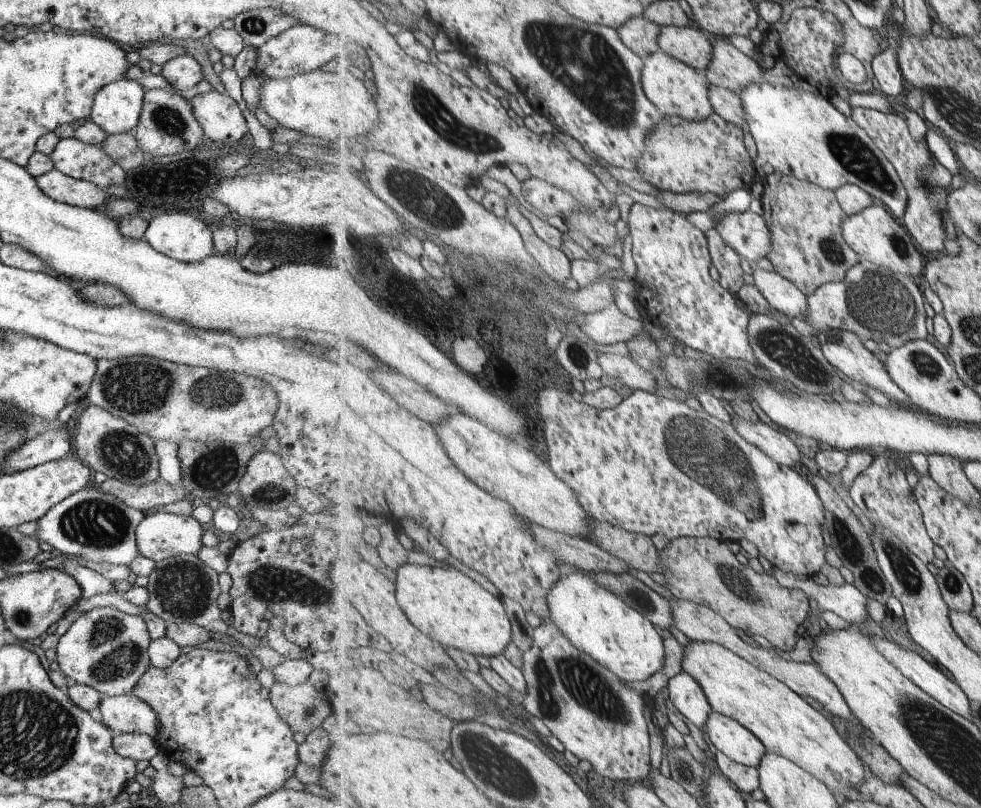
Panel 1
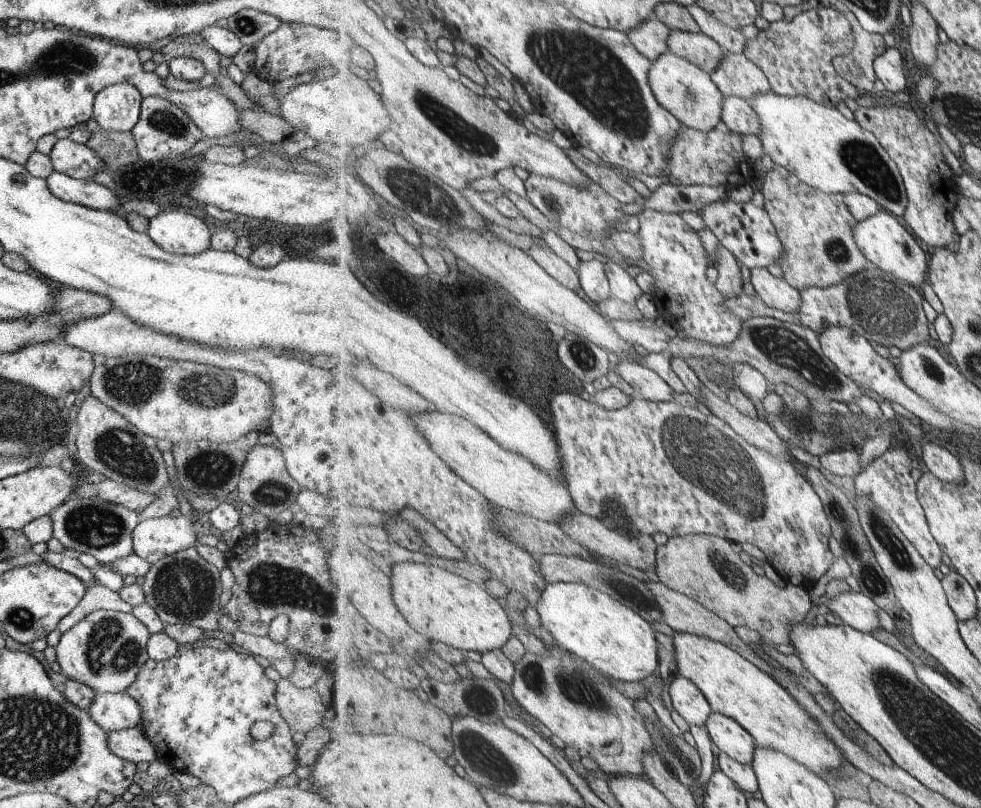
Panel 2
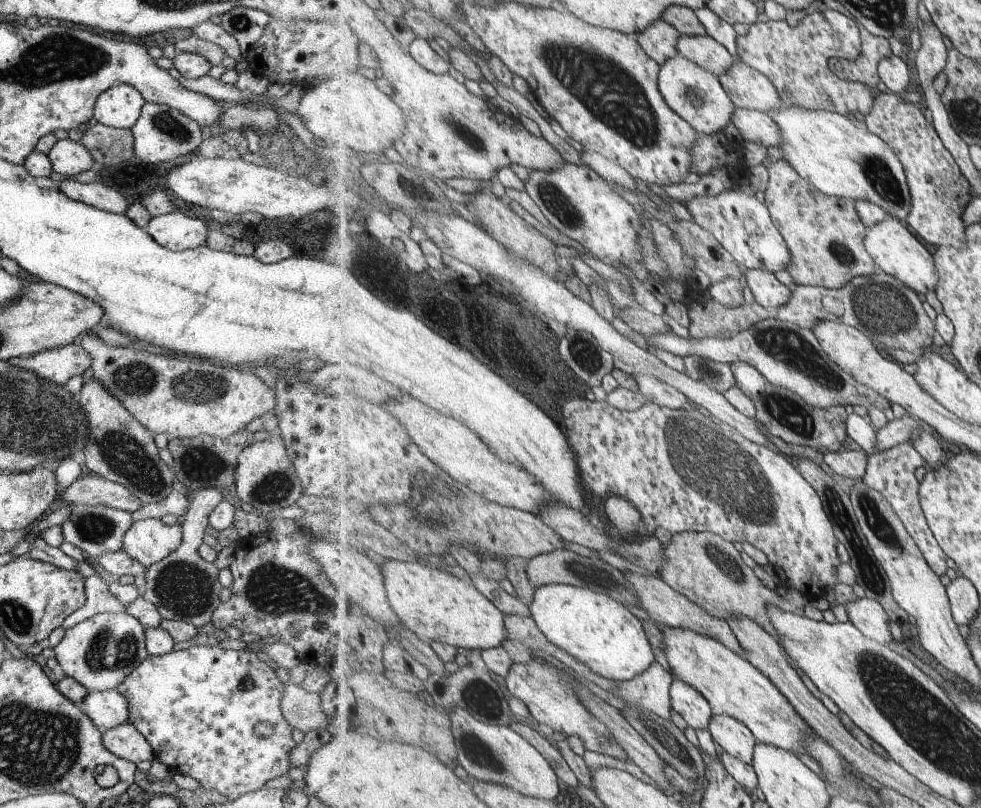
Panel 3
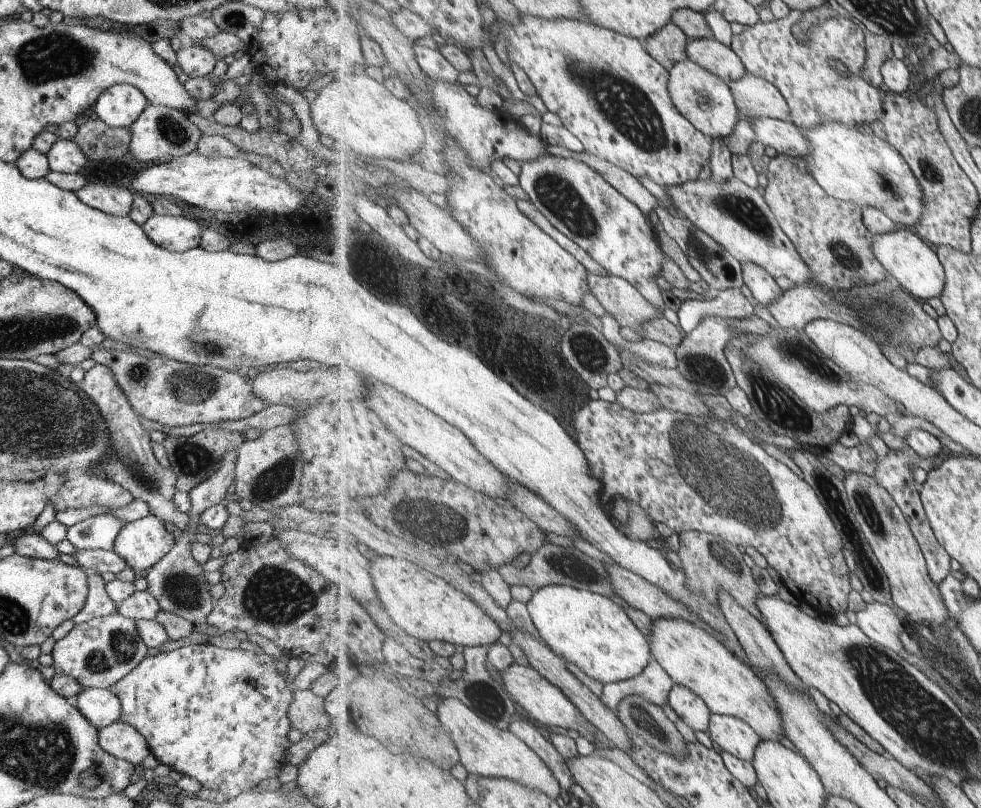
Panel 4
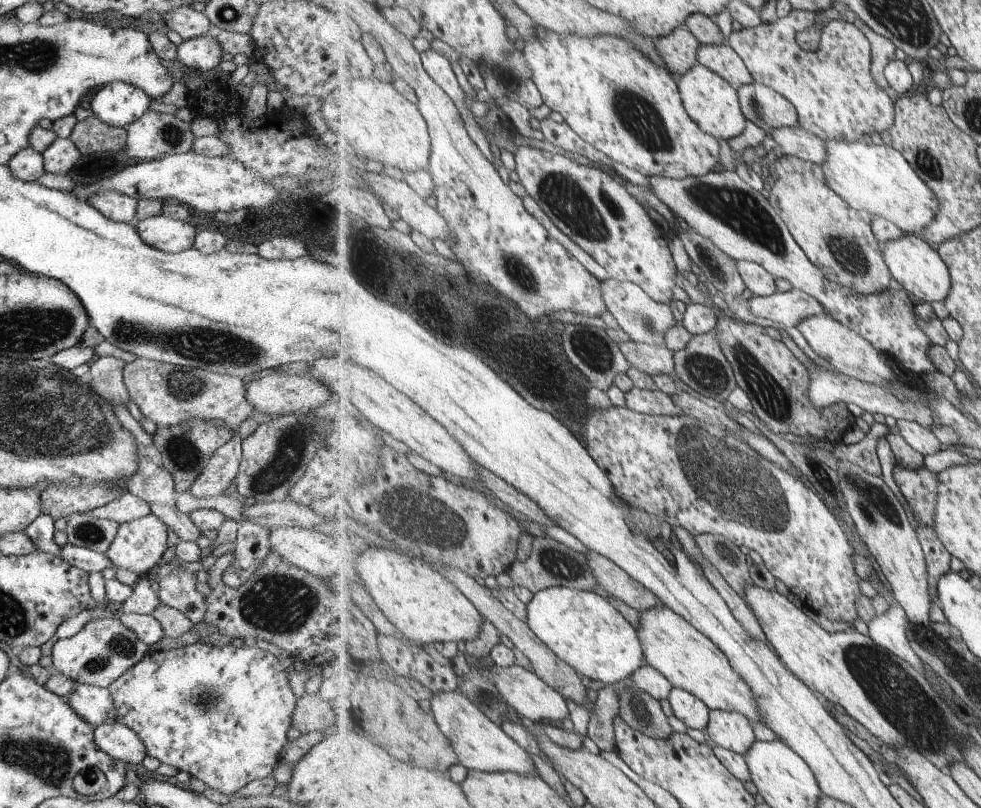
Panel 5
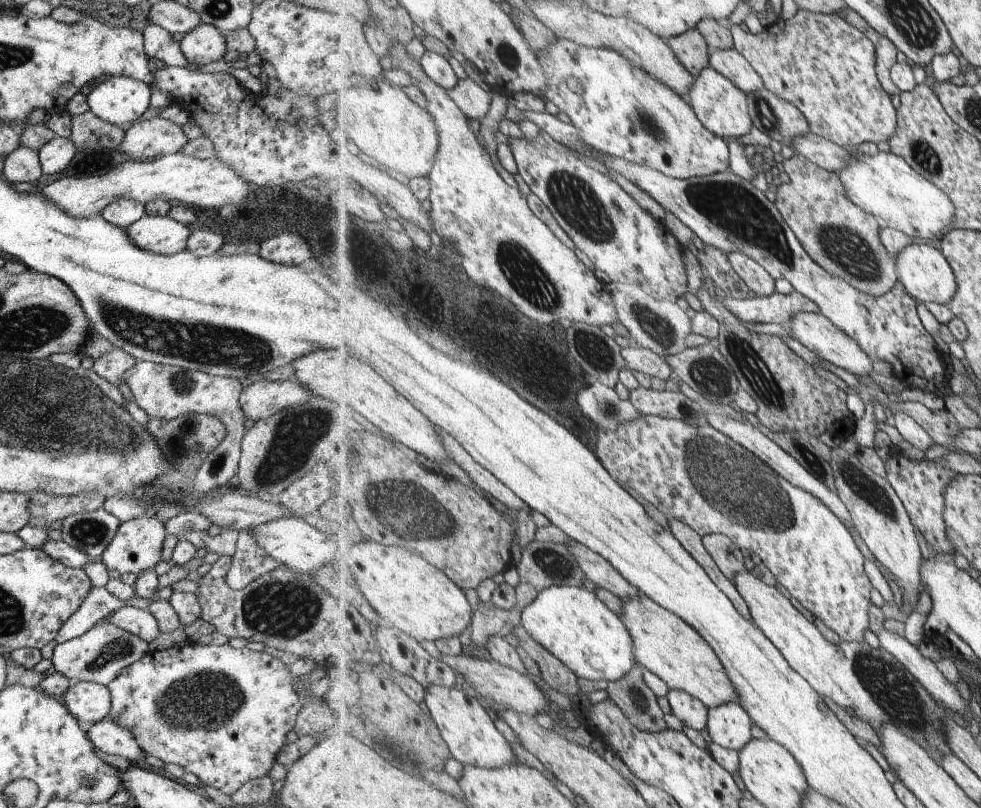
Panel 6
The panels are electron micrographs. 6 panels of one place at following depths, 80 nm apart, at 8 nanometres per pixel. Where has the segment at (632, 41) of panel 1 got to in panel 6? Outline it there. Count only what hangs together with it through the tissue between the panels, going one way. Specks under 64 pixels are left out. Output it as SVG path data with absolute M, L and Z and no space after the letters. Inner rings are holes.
M697 29L670 38L668 43L694 77L710 66L711 50L707 48L707 39Z

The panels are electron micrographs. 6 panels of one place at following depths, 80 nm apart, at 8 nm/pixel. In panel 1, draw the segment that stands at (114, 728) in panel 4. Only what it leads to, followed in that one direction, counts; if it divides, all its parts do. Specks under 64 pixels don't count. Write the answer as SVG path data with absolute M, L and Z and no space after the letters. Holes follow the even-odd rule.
M113 733L111 744L113 750L123 758L137 760L149 760L158 753L155 740L143 733Z

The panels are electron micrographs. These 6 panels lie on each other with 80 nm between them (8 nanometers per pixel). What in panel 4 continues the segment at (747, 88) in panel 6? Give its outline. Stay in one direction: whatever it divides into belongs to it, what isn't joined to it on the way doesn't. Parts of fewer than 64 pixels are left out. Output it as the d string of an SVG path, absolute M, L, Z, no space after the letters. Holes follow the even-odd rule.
M715 37L703 40L689 38L688 41L690 59L728 83L741 80L748 73L736 51L730 46L725 46Z

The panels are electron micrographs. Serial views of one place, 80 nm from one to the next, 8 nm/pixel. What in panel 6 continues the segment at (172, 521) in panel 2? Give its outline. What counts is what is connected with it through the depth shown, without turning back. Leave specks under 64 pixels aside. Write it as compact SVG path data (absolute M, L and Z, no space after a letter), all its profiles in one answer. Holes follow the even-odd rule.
M135 517L128 521L123 521L117 527L113 538L109 541L109 544L104 548L104 551L100 554L99 559L109 570L117 570L119 574L129 574L132 572L137 575L147 569L153 569L155 564L160 560L161 544L163 544L163 538L166 535L164 525L155 517Z

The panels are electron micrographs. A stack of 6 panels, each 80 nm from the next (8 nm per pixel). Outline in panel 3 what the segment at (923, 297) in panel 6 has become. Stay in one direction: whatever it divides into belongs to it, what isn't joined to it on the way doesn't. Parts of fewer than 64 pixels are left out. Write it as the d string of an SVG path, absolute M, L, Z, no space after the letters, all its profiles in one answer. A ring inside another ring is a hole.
M889 216L880 225L868 228L865 246L868 248L869 254L872 254L872 257L877 261L881 270L924 296L927 292L936 292L936 288L940 284L940 272L934 254L925 250L923 241L919 242L917 237L909 232L907 224Z

